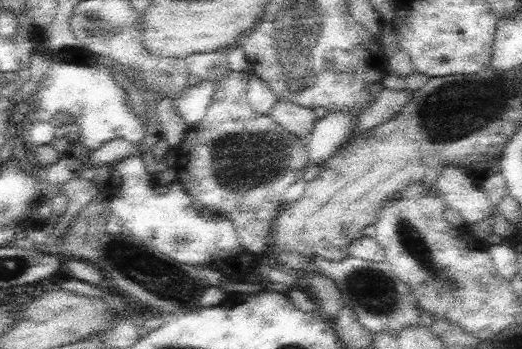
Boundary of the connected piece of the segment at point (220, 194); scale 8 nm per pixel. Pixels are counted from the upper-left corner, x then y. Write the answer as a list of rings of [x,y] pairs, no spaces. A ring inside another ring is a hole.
[[[228,46],[218,51],[211,51],[210,53],[193,53],[184,58],[189,66],[189,71],[193,75],[201,77],[202,81],[208,86],[213,88],[214,96],[211,105],[207,108],[203,119],[199,123],[192,125],[186,131],[184,141],[181,142],[175,149],[176,164],[173,166],[176,171],[176,182],[180,182],[185,187],[186,193],[191,196],[193,201],[197,201],[196,208],[199,210],[201,217],[215,217],[215,216],[226,216],[228,217],[237,230],[241,245],[247,248],[254,254],[268,254],[269,245],[272,242],[272,231],[275,227],[276,217],[278,211],[283,207],[282,197],[285,191],[303,177],[306,167],[310,164],[310,155],[308,154],[308,146],[311,139],[311,134],[299,137],[296,133],[285,129],[279,122],[273,119],[271,115],[259,115],[252,108],[250,101],[248,100],[248,79],[250,73],[247,70],[231,69],[227,56],[231,52],[232,46]]]

